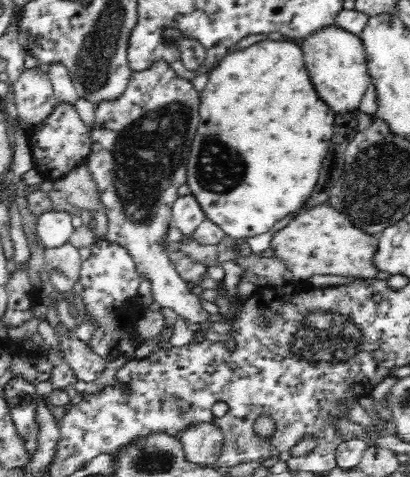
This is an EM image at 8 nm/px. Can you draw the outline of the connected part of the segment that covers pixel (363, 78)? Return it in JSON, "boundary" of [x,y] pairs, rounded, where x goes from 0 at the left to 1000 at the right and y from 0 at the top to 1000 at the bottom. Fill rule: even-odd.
{"boundary":[[[812,52],[771,63],[756,78],[732,84],[729,94],[744,117],[754,159],[783,210],[798,214],[798,222],[822,239],[871,231],[895,180],[907,172],[880,82],[868,71]]]}

